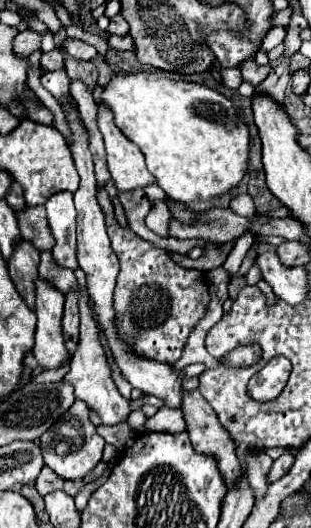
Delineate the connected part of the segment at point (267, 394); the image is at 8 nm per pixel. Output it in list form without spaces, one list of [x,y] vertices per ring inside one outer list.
[[[275,357],[271,359],[257,375],[251,377],[249,381],[249,395],[257,401],[267,401],[277,397],[291,373],[291,363],[285,357]]]

